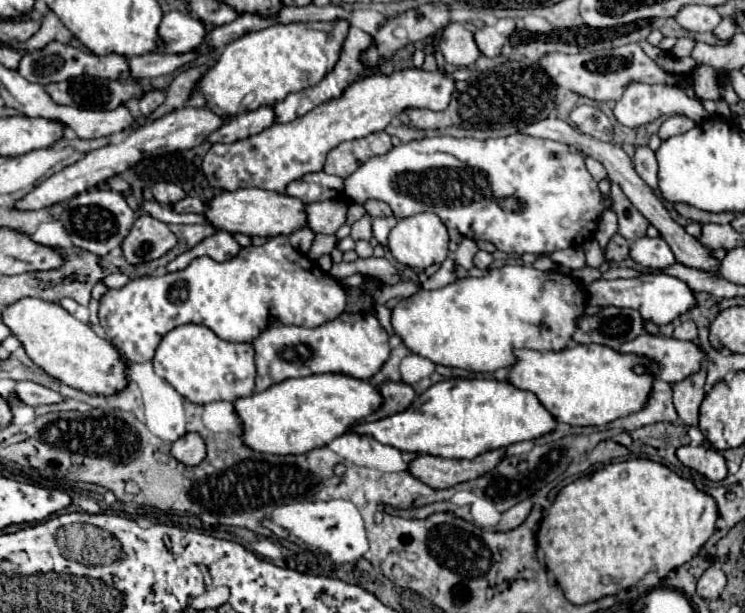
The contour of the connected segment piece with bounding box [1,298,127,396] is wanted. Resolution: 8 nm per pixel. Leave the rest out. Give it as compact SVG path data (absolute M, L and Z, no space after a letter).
M21 298L9 304L1 314L3 324L9 326L11 334L23 344L27 356L49 376L87 394L109 396L125 388L125 364L119 358L119 350L59 304L39 298Z

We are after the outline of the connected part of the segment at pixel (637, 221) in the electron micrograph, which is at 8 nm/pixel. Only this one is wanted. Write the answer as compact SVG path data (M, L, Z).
M611 184L611 198L613 198L611 210L615 210L619 216L619 234L625 236L629 242L643 238L649 226L647 218L627 200L627 196L621 192L617 184Z

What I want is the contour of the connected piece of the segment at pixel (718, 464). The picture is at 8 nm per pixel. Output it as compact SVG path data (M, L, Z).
M681 446L677 448L677 458L709 480L723 480L727 476L727 460L713 448Z

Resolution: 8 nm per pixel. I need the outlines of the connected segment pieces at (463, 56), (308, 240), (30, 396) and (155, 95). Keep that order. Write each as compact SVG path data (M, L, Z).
M449 24L443 30L439 50L443 52L447 64L453 66L471 66L481 56L473 34L461 24Z
M305 226L305 228L301 228L301 230L297 230L297 232L293 232L291 236L291 244L297 248L297 250L301 250L301 252L307 252L311 246L313 246L313 240L315 240L315 234Z
M15 382L15 396L29 406L55 404L55 402L63 400L61 394L57 394L55 390L49 390L41 384L35 384L35 382Z
M153 90L153 92L147 92L147 94L139 100L139 108L141 108L141 112L143 112L145 116L149 116L157 106L163 104L163 100L165 100L163 92L161 92L161 90Z

